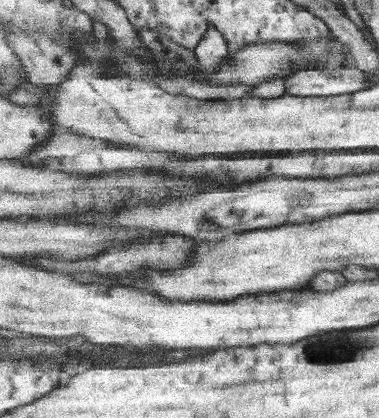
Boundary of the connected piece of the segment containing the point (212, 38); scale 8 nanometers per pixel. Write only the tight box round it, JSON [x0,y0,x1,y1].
[194,28,230,72]

